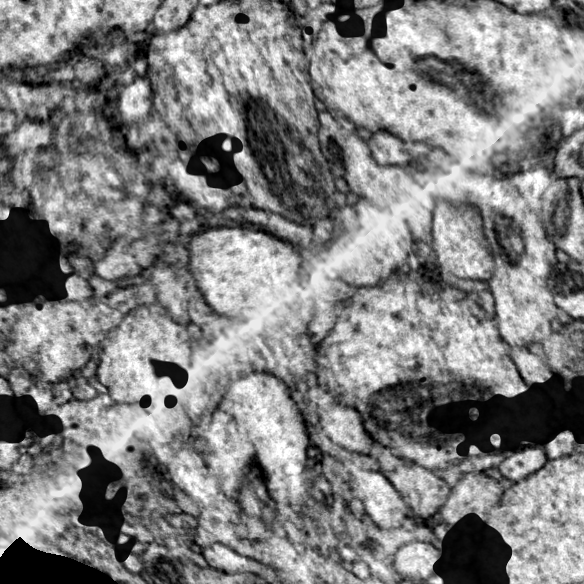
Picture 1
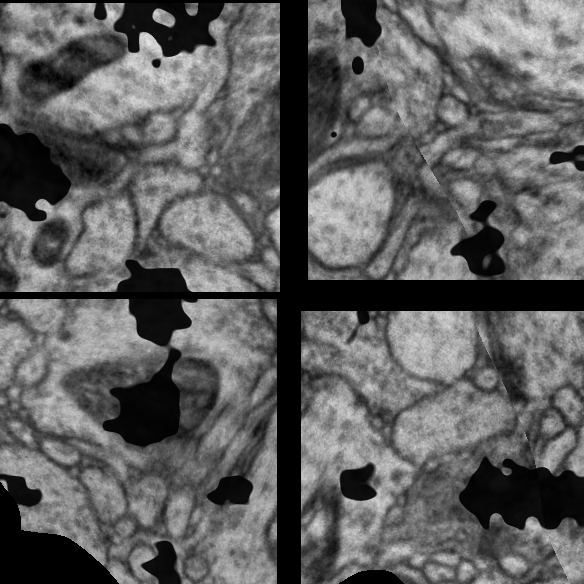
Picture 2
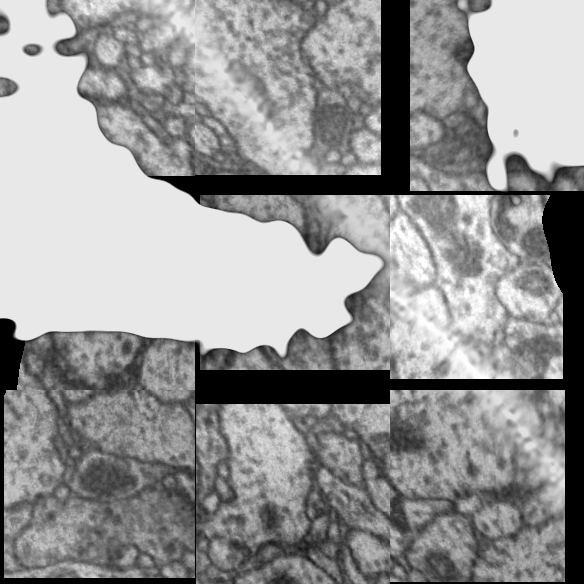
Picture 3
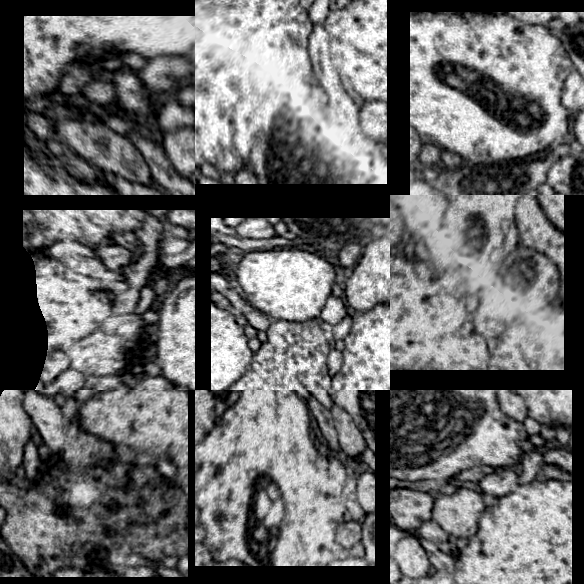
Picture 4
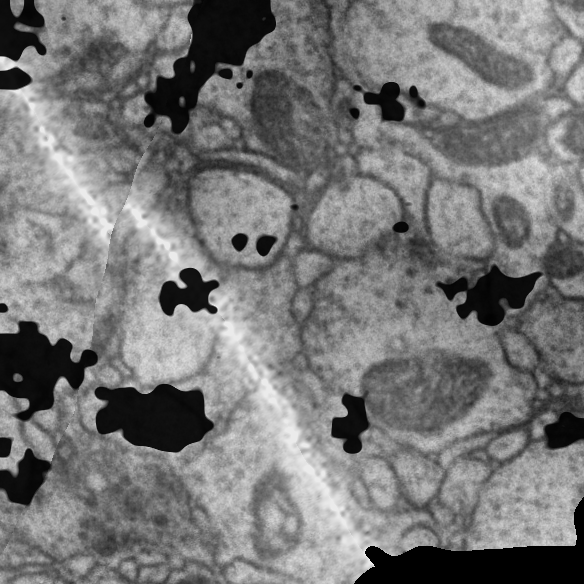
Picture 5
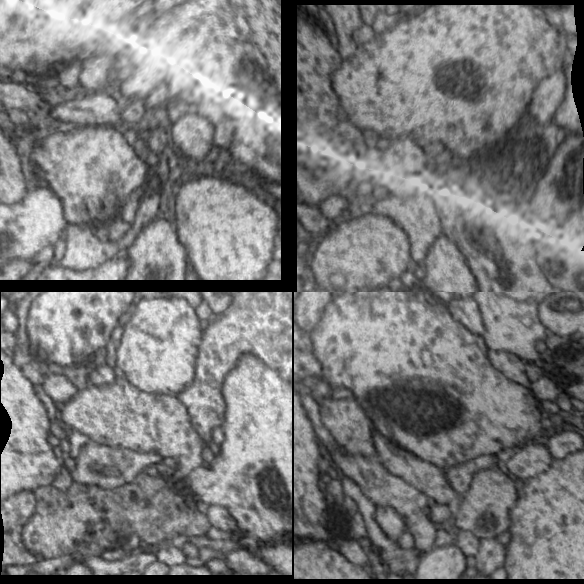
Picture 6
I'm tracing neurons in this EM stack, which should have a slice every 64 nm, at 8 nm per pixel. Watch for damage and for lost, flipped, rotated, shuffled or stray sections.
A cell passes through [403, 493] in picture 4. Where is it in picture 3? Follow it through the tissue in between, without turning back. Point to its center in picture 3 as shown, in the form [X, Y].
[385, 496]

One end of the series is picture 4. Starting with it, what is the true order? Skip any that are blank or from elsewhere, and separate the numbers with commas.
4, 2, 5, 1, 6, 3

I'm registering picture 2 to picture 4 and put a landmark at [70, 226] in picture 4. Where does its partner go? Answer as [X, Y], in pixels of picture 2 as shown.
[563, 176]

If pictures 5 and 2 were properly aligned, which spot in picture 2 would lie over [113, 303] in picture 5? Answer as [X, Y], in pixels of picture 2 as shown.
[498, 343]

